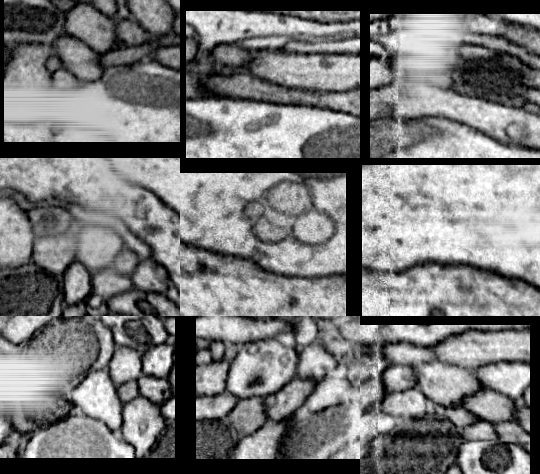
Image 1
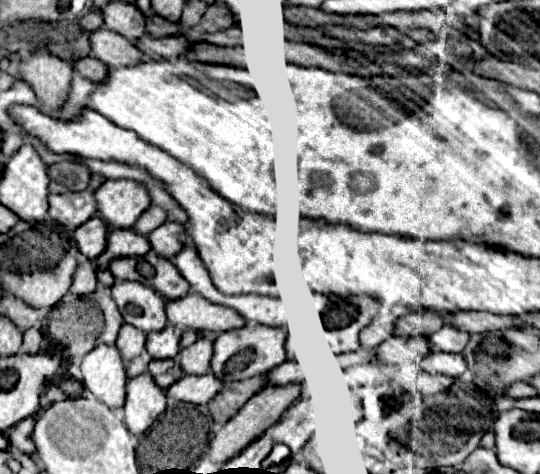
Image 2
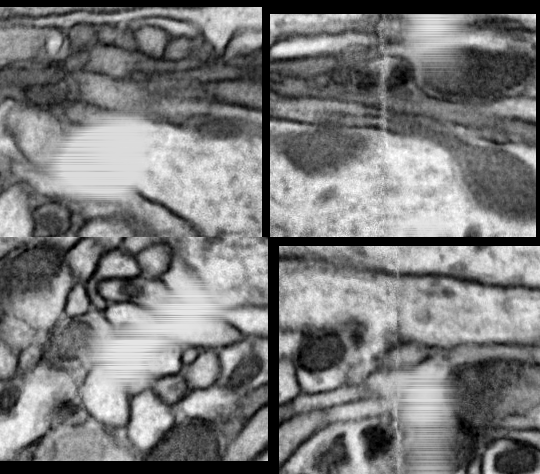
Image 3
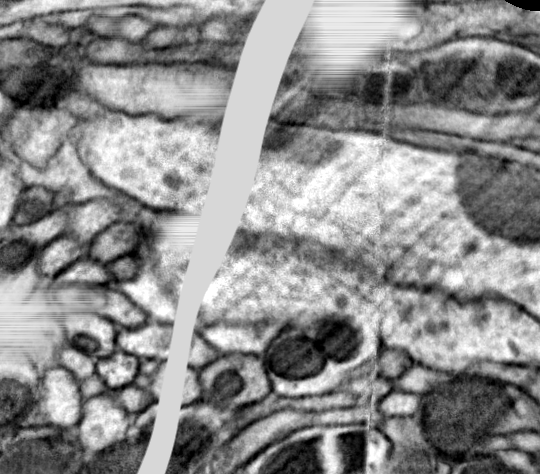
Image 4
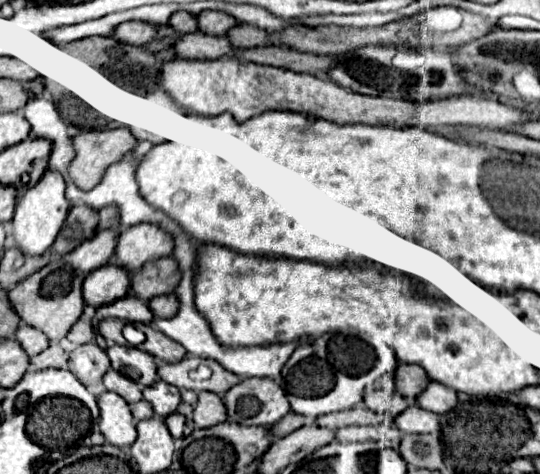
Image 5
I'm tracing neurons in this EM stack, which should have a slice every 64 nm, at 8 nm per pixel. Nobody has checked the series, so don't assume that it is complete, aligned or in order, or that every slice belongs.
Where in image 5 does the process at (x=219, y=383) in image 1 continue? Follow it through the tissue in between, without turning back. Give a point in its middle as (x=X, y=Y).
(x=211, y=411)

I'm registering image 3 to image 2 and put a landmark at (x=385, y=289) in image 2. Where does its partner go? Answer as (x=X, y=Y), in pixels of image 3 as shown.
(x=363, y=327)

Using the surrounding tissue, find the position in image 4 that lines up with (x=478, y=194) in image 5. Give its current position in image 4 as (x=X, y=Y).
(x=453, y=200)

